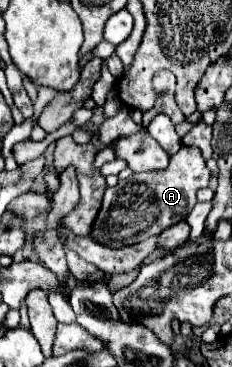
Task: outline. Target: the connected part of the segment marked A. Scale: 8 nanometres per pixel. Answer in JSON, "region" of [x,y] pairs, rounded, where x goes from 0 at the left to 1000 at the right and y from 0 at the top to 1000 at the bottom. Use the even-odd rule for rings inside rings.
{"region":[[[784,398],[767,420],[733,431],[724,458],[569,474],[543,490],[517,490],[491,512],[466,512],[388,627],[388,649],[466,676],[526,676],[621,659],[647,643],[681,643],[741,610],[802,599],[819,567],[845,556],[845,523],[888,512],[905,490],[905,463],[853,403]]]}

